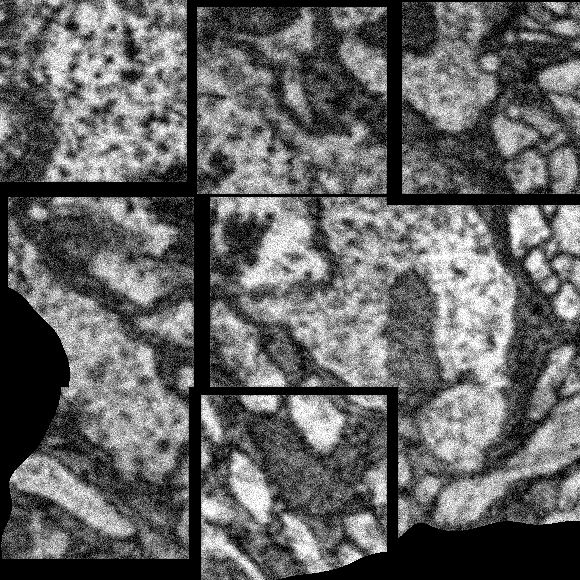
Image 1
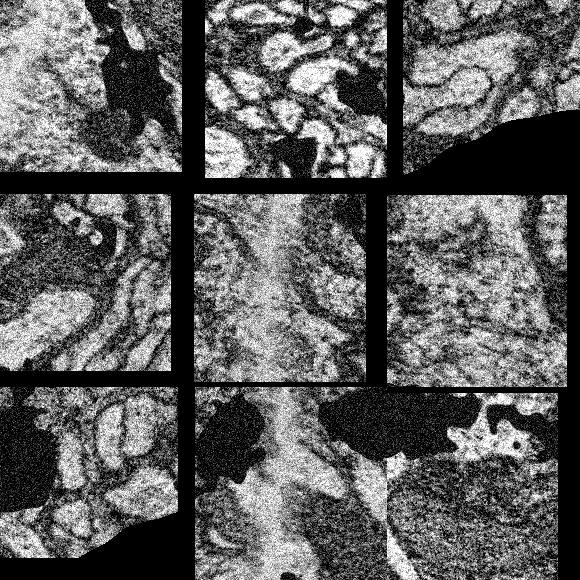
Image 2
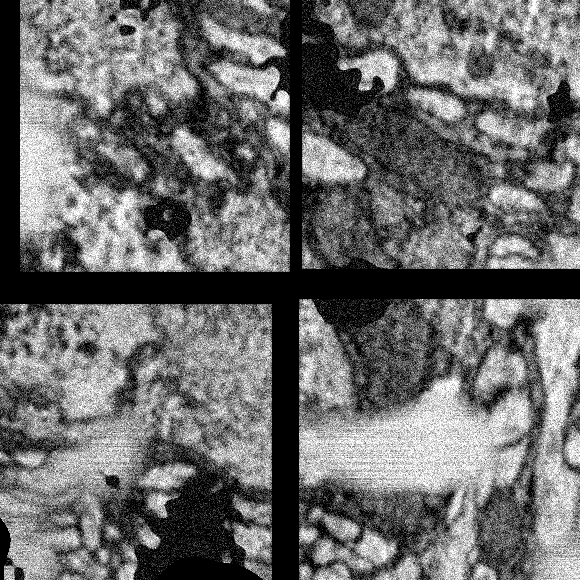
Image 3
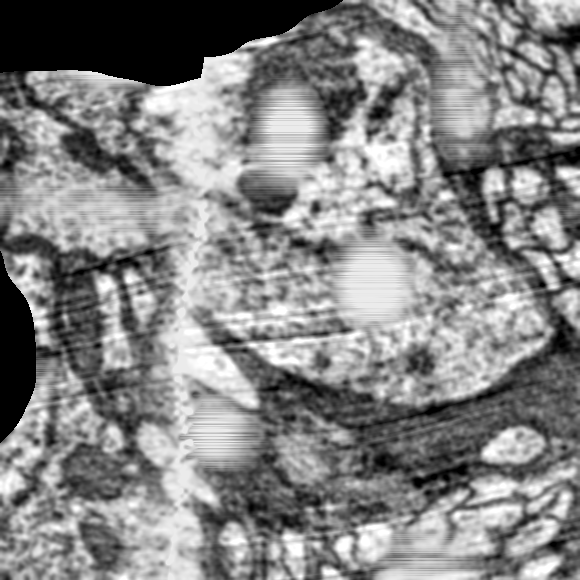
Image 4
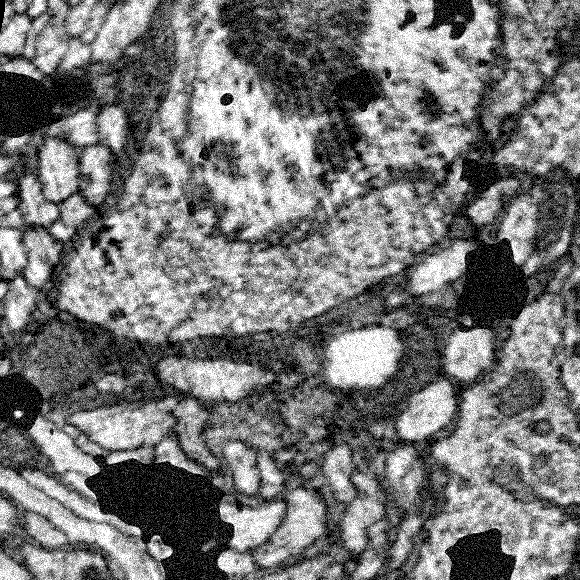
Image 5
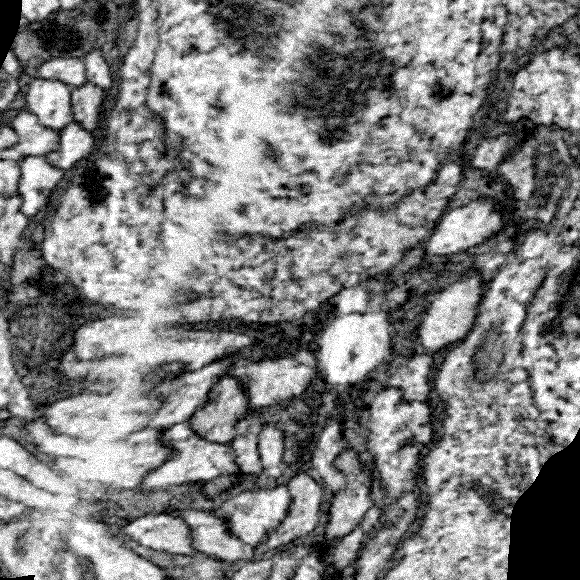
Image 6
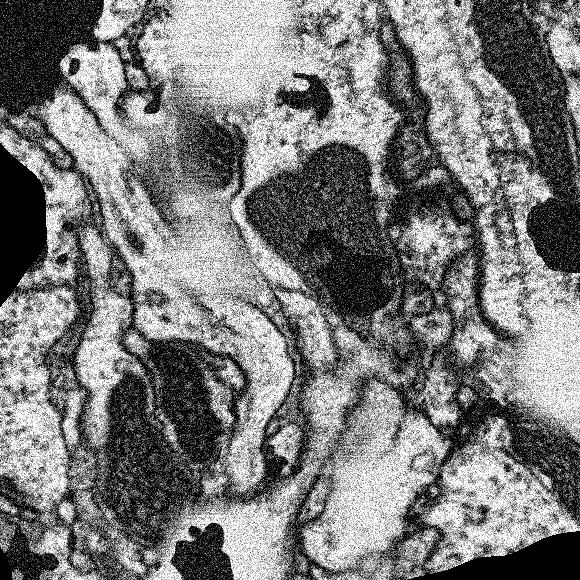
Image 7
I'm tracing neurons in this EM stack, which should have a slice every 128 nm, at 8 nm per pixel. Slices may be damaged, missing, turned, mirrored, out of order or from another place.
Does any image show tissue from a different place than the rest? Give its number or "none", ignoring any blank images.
7

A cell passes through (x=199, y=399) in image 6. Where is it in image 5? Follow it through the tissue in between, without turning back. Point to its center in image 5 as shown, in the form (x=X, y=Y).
(x=129, y=426)

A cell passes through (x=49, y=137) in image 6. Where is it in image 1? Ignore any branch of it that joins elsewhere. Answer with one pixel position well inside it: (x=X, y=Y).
(x=568, y=224)

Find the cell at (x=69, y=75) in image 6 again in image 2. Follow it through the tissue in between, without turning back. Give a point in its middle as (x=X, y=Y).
(x=253, y=87)

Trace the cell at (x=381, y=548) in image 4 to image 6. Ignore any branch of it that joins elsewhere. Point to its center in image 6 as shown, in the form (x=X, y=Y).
(x=246, y=436)

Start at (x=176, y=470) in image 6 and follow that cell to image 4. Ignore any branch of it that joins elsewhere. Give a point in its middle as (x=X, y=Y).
(x=477, y=530)

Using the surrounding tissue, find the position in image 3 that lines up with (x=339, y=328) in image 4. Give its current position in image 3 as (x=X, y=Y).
(x=280, y=255)

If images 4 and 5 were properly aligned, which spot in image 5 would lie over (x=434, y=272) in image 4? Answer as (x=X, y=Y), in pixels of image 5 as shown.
(x=184, y=232)

